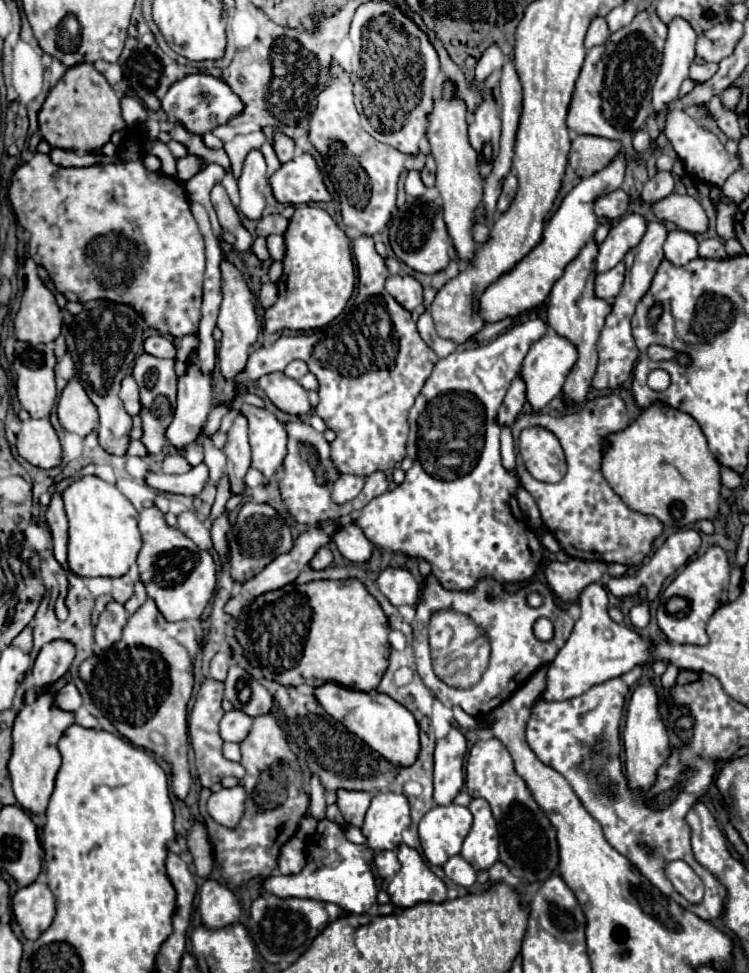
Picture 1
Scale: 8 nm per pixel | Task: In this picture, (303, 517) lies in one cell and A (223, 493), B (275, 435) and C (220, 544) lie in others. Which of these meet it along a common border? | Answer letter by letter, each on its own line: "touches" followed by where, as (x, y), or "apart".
A: apart
B: touches (286, 447)
C: apart

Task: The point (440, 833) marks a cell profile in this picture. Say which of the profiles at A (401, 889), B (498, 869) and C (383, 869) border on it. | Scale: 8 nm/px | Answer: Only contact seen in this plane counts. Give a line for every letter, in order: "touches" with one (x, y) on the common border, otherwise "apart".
A: touches (426, 860)
B: apart
C: apart

